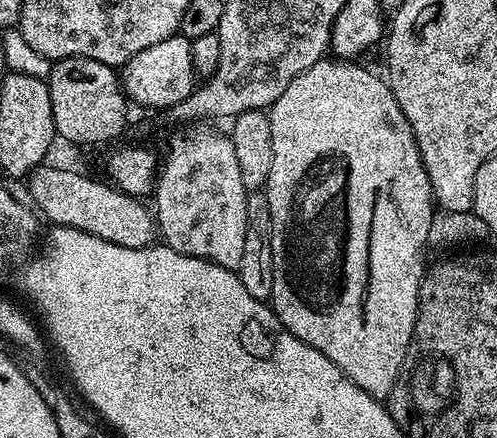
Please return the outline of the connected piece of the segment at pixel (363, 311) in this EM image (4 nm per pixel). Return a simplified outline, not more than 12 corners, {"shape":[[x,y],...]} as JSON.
{"shape":[[386,81],[269,107],[273,286],[383,400],[437,203]]}

